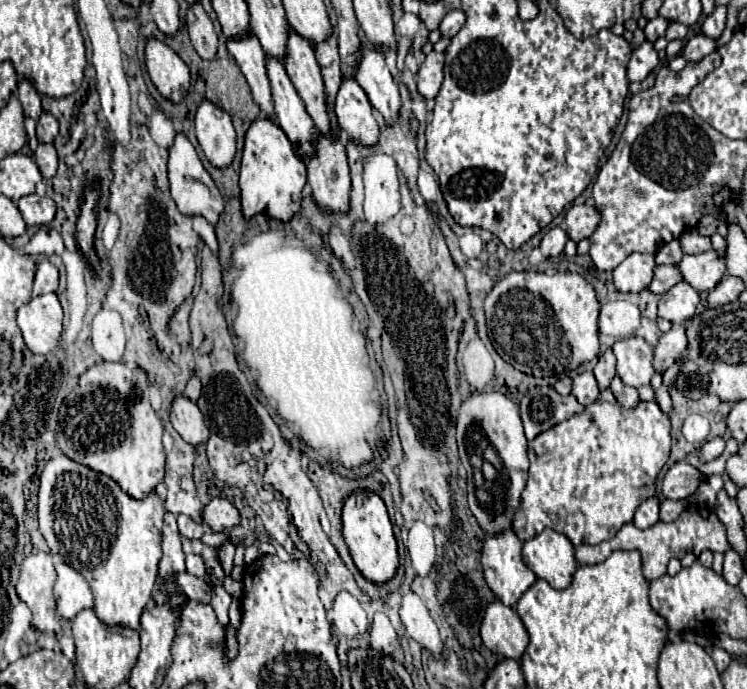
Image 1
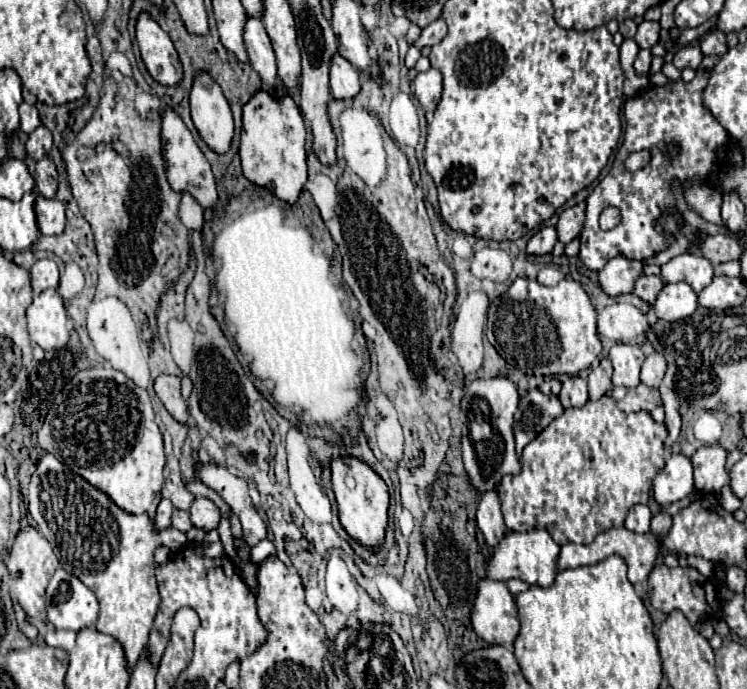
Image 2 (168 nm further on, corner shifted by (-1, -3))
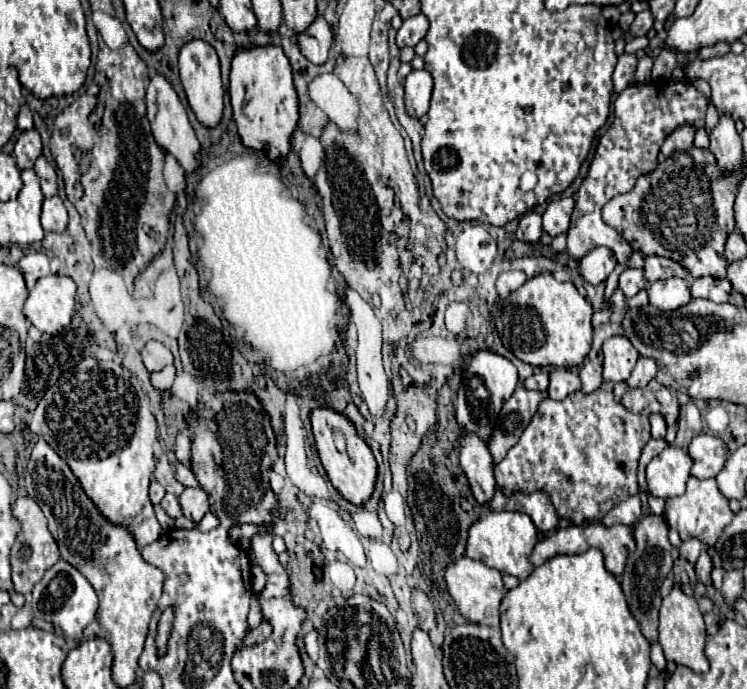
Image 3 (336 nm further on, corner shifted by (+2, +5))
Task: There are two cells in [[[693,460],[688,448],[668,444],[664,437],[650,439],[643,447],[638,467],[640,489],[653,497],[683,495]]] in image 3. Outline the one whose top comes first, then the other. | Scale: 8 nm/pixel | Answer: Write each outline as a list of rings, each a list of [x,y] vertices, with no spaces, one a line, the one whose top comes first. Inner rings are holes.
[[[664,437],[657,438],[657,439],[650,439],[643,447],[641,458],[639,459],[639,467],[638,467],[638,482],[640,485],[640,489],[642,489],[643,492],[648,492],[648,488],[646,486],[646,476],[645,476],[645,470],[648,463],[650,463],[651,459],[655,457],[656,455],[659,455],[665,447],[667,447],[667,441],[665,441]]]
[[[673,444],[651,459],[645,470],[647,495],[653,497],[675,497],[683,495],[689,480],[693,460],[688,448],[681,449]]]

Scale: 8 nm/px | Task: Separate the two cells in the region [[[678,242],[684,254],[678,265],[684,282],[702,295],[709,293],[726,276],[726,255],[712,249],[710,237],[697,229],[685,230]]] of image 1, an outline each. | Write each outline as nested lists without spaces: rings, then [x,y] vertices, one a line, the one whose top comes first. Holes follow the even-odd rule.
[[[697,229],[685,230],[678,238],[678,242],[684,255],[699,254],[712,249],[710,237],[699,233]]]
[[[710,249],[694,255],[683,255],[679,262],[684,282],[705,295],[712,291],[726,276],[726,255]]]

